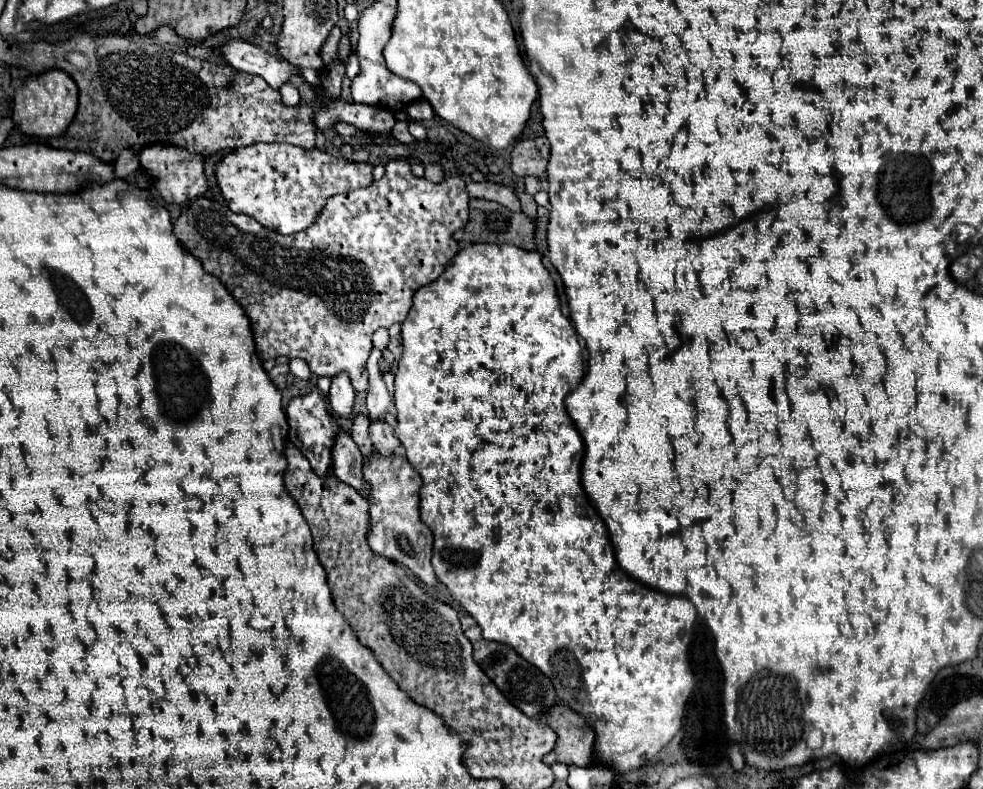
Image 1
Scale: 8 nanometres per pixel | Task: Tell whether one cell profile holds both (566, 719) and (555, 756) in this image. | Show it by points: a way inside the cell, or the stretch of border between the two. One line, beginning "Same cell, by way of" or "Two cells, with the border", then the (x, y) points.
Same cell, by way of (564, 738)

